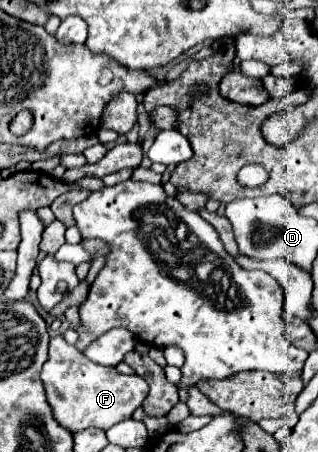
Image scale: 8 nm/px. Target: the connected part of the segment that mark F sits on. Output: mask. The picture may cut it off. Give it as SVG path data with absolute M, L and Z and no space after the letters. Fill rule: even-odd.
M63 336L51 338L49 360L43 364L41 380L45 384L47 400L57 422L71 432L85 428L109 430L117 422L129 420L149 394L149 384L137 374L119 374L115 368L91 362L75 346L67 344Z

